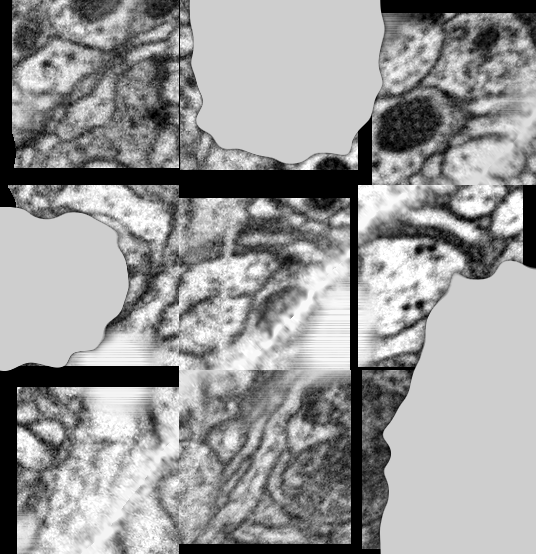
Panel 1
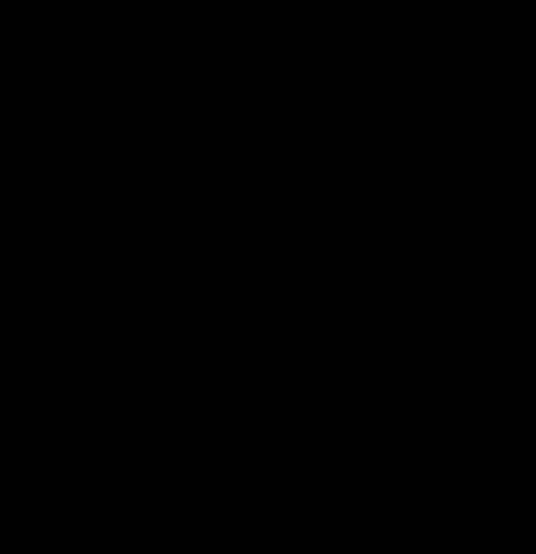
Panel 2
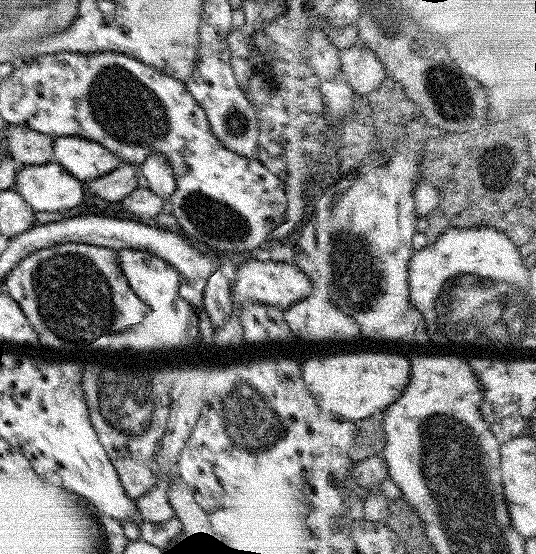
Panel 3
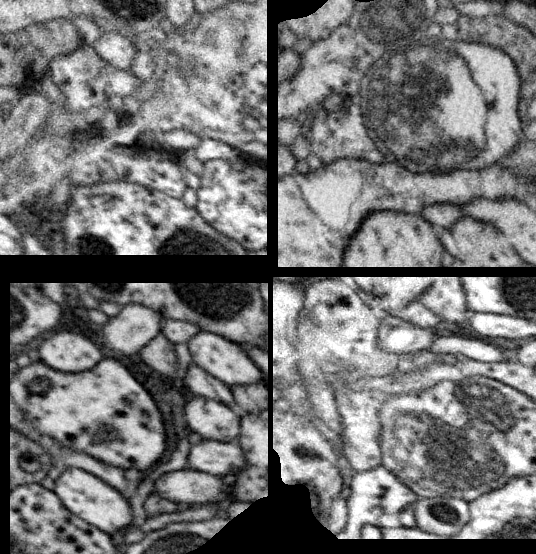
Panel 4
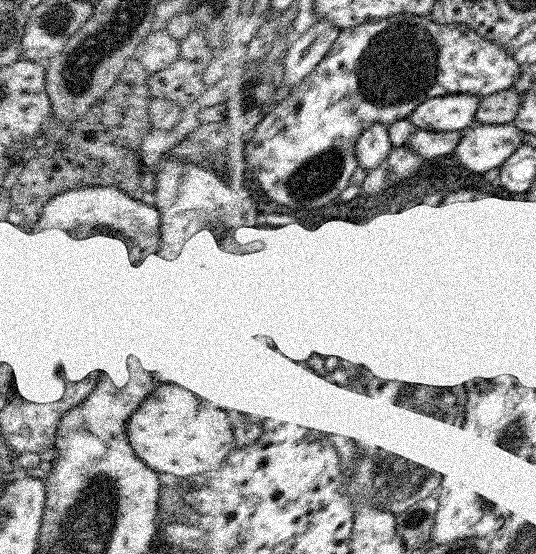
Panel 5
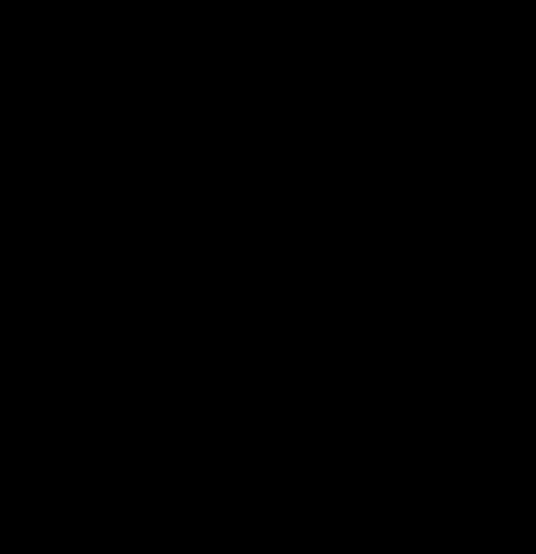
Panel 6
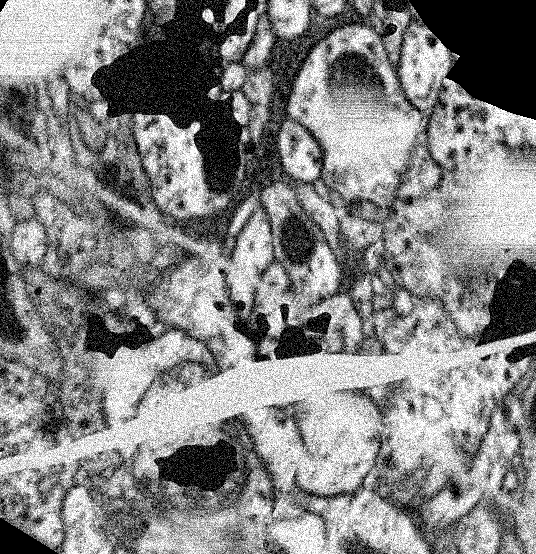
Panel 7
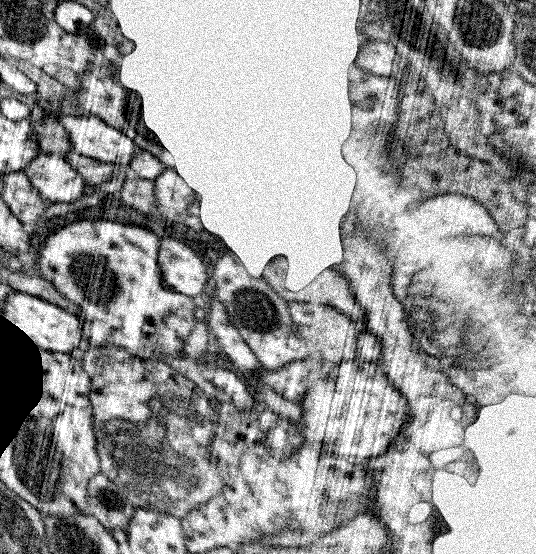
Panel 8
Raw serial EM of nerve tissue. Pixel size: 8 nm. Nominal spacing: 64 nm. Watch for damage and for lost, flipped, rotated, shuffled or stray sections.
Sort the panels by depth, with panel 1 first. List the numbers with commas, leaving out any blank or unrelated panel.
1, 4, 8, 7, 5, 3

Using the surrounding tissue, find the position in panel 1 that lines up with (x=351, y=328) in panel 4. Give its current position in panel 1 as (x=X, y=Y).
(x=197, y=465)

